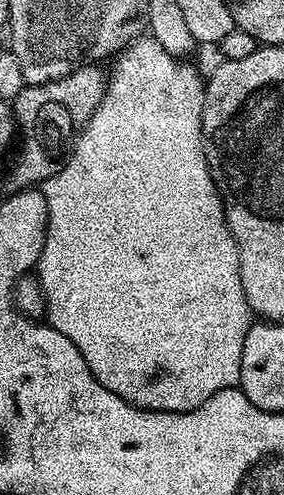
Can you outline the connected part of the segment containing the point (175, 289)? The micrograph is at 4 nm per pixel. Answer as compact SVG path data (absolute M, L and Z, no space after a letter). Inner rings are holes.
M150 38L136 39L119 59L115 73L110 73L97 110L67 157L66 166L41 185L49 210L47 237L37 265L37 279L46 304L45 320L65 334L77 350L81 350L81 358L85 358L85 366L89 366L91 376L101 382L105 390L113 390L117 398L125 398L125 402L144 408L146 412L188 412L209 402L213 394L238 385L245 334L252 326L253 313L241 286L239 243L229 230L223 199L219 197L219 188L213 182L207 165L203 142L203 103L207 101L204 77L199 77L187 62L170 56L156 40Z

